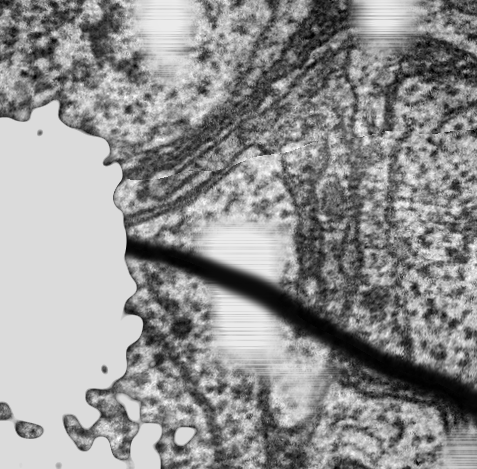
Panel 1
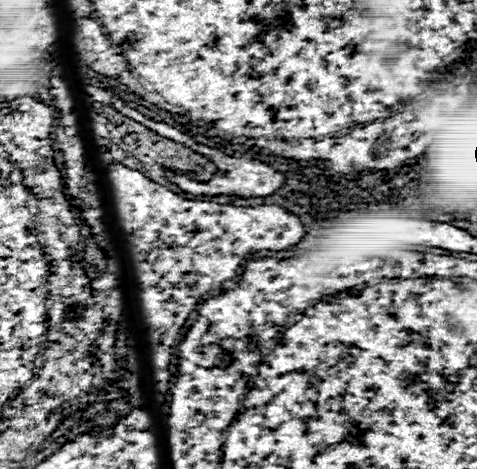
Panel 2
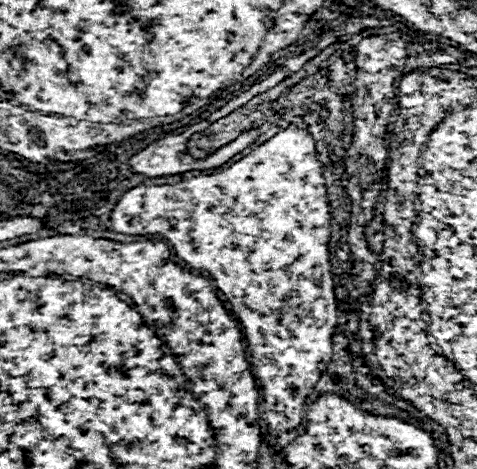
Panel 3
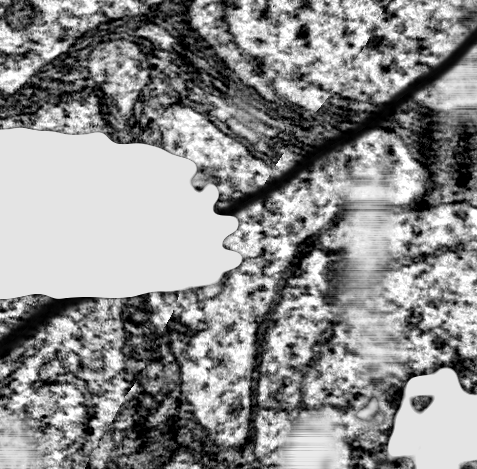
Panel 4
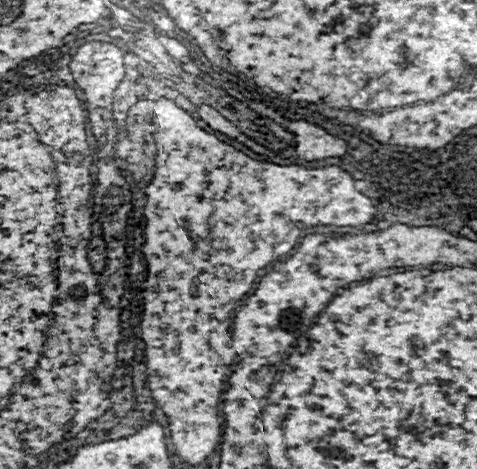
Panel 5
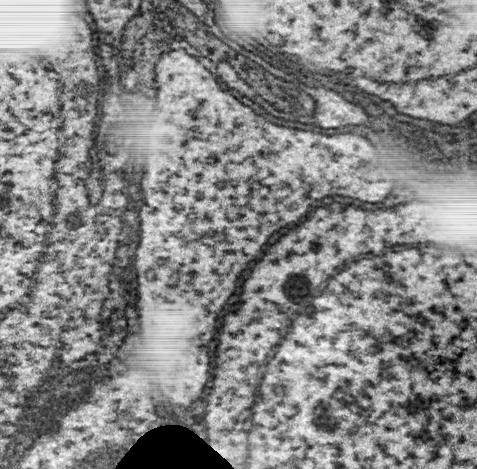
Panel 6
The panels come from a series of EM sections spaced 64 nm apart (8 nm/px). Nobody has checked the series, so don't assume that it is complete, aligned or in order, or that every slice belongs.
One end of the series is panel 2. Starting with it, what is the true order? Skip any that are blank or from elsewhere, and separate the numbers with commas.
2, 3, 1, 5, 6, 4

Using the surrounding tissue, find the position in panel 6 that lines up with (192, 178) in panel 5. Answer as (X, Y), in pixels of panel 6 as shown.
(208, 139)

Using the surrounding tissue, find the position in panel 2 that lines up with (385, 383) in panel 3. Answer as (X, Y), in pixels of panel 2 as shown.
(85, 412)

